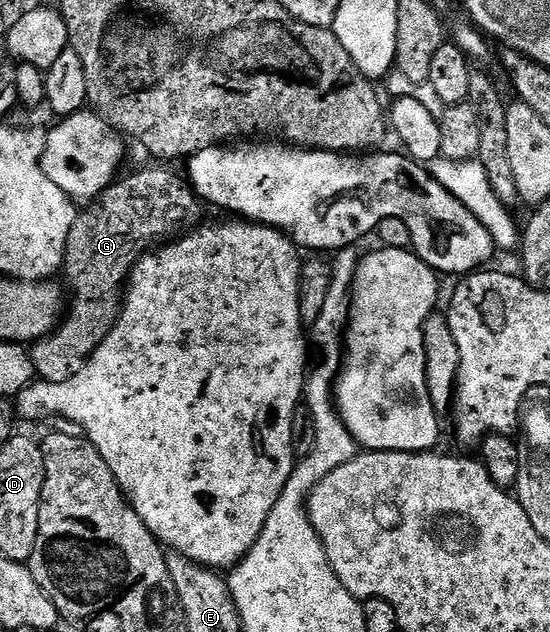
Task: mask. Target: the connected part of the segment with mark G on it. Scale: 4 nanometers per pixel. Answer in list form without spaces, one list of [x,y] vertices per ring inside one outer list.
[[[165,166],[146,167],[135,175],[119,178],[85,209],[79,210],[74,219],[72,233],[68,233],[66,256],[62,262],[65,282],[68,284],[72,302],[68,314],[61,324],[44,339],[39,339],[29,348],[34,374],[44,383],[63,383],[68,377],[76,377],[80,369],[92,357],[92,353],[110,335],[118,312],[122,310],[122,296],[130,270],[136,266],[143,255],[195,230],[203,222],[204,204],[194,193],[193,187],[185,178],[165,171]]]

